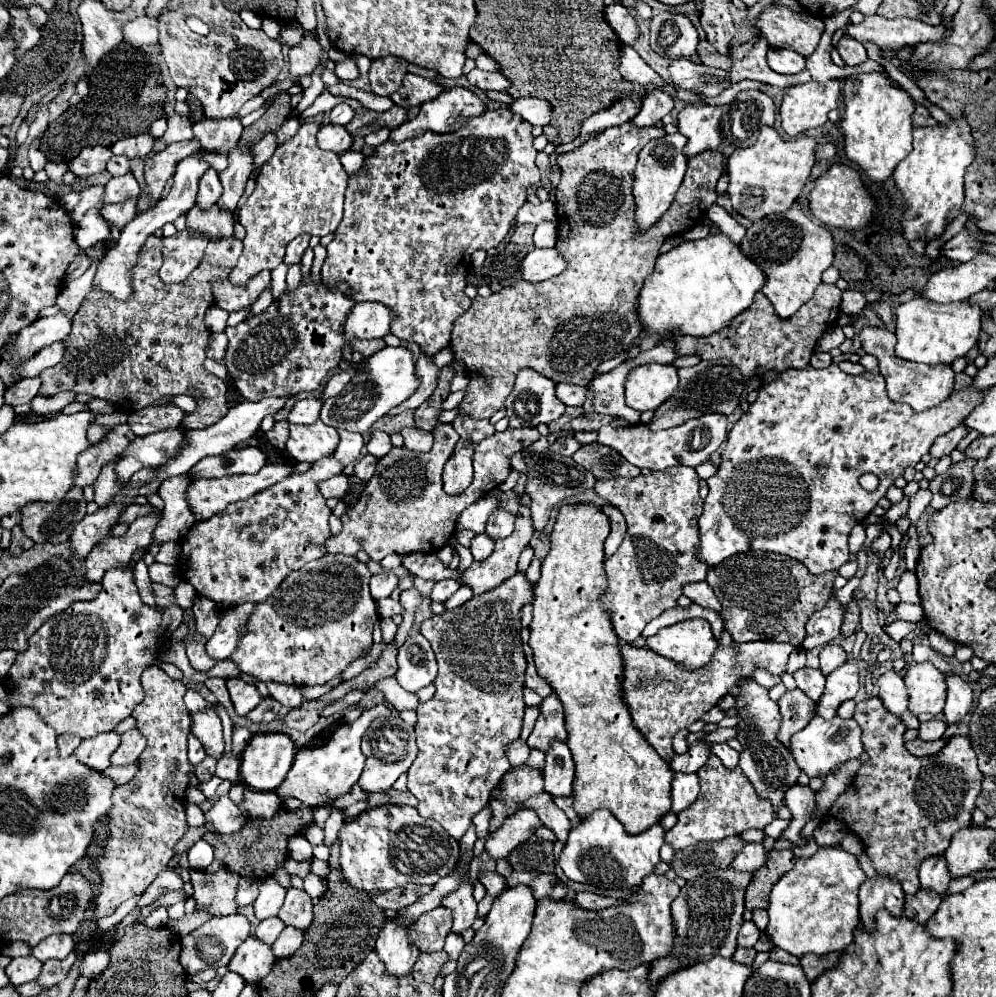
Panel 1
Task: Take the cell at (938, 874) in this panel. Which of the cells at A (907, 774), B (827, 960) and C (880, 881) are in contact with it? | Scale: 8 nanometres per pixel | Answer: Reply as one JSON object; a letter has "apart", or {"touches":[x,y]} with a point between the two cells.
{"A":{"touches":[920,865]},"B":"apart","C":"apart"}

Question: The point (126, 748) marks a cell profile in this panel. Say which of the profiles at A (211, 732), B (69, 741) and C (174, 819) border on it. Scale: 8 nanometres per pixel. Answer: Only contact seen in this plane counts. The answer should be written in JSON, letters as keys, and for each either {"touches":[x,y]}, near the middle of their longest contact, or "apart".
{"A":"apart","B":"apart","C":{"touches":[145,743]}}

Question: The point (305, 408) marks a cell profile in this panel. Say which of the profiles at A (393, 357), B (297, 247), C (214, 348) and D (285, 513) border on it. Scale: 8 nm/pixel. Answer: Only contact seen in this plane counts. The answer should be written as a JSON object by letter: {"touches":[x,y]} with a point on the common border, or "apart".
{"A":{"touches":[320,409]},"B":"apart","C":"apart","D":"apart"}

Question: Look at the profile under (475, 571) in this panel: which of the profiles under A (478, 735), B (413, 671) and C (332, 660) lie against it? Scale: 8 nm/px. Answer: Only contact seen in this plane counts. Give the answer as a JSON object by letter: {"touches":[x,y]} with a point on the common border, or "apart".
{"A":{"touches":[497,586]},"B":"apart","C":"apart"}

